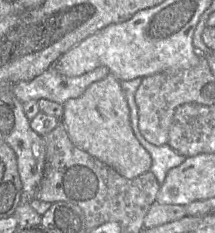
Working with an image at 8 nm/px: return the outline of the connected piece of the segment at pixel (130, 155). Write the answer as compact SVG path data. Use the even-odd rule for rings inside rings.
M113 74L92 83L80 97L67 100L63 106L62 121L76 147L127 179L134 179L150 170L152 158L134 135L121 82Z

